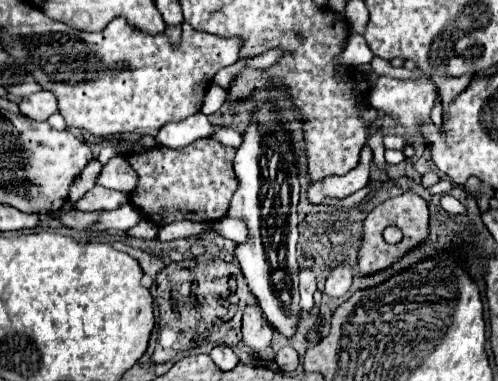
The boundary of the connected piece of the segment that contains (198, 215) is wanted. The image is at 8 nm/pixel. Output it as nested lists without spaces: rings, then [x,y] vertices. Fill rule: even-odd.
[[[198,138],[184,148],[152,146],[142,148],[132,142],[118,142],[114,150],[124,156],[138,174],[138,184],[130,192],[130,204],[136,206],[146,220],[164,226],[176,220],[216,222],[226,216],[238,178],[232,168],[236,150],[214,138]]]

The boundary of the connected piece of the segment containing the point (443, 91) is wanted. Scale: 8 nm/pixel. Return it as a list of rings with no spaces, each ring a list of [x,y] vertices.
[[[436,72],[432,74],[430,78],[436,82],[436,86],[438,86],[438,90],[440,90],[442,104],[444,104],[444,112],[446,112],[446,110],[448,110],[448,104],[452,102],[452,98],[454,98],[456,94],[460,94],[460,90],[464,90],[466,84],[470,84],[470,80],[474,78],[474,74],[464,74],[464,76],[454,78],[454,76],[441,75],[439,72]]]

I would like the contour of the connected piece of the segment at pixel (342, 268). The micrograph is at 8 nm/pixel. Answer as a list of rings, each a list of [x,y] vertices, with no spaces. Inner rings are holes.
[[[342,262],[342,264],[340,264],[338,268],[334,268],[334,270],[330,272],[330,276],[326,278],[324,294],[334,296],[334,298],[344,296],[344,294],[350,290],[350,286],[352,286],[352,278],[354,278],[354,274],[352,274],[350,264],[348,264],[348,262]]]

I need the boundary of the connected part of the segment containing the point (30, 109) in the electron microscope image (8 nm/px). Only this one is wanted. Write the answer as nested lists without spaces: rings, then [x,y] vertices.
[[[36,92],[20,102],[20,112],[36,122],[48,120],[58,110],[58,102],[52,92]]]

